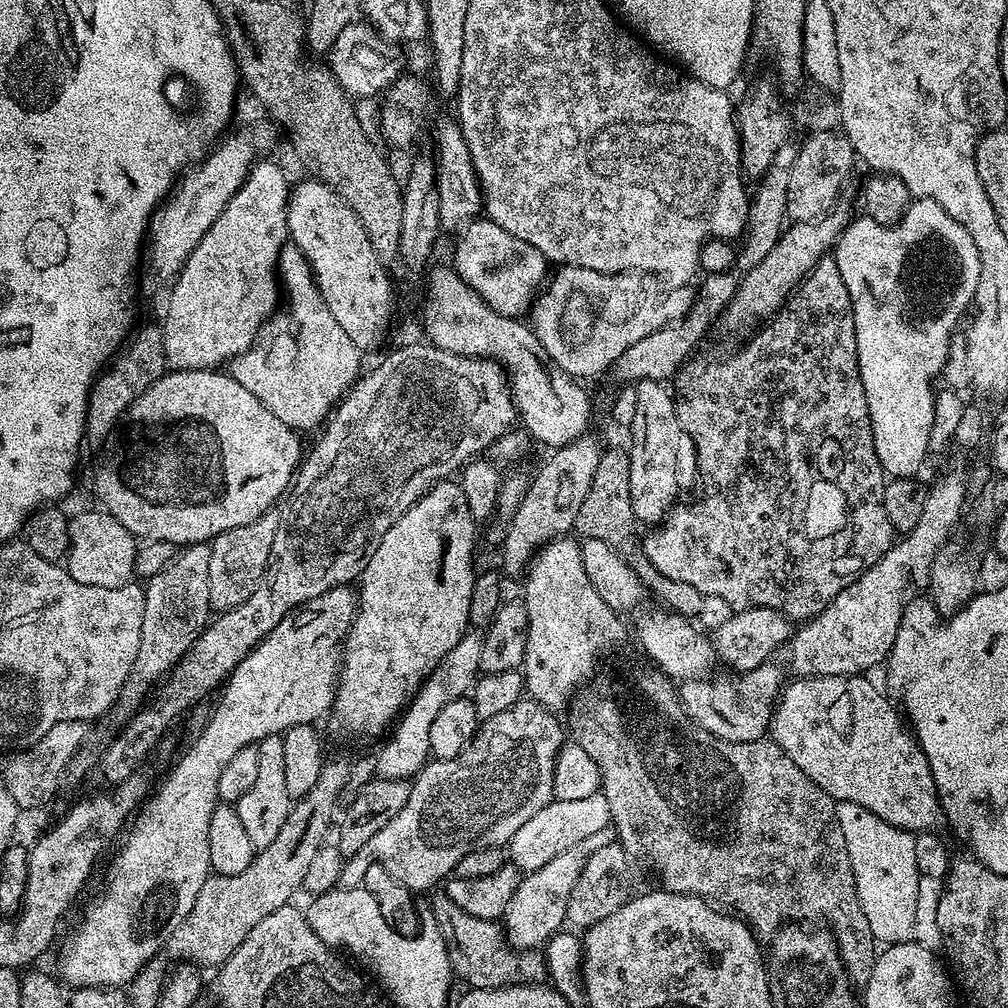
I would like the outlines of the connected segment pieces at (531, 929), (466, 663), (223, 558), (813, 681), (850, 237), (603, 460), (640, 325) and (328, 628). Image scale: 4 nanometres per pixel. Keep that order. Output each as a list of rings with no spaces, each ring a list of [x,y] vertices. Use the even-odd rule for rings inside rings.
[[[583,840],[570,850],[551,859],[540,870],[527,873],[521,879],[518,890],[515,891],[502,917],[505,936],[513,948],[523,950],[539,947],[563,927],[567,919],[570,891],[577,884],[588,854],[593,853],[594,850],[600,850],[600,847],[596,844],[586,844]]]
[[[476,630],[469,631],[434,666],[429,676],[424,678],[424,683],[416,695],[408,703],[399,720],[395,723],[390,737],[392,741],[381,751],[377,751],[377,768],[375,775],[382,780],[406,780],[411,781],[422,771],[424,765],[429,763],[432,751],[430,750],[430,725],[438,713],[446,707],[449,702],[467,697],[475,686],[478,677],[481,675],[480,663],[482,662],[482,648],[484,642],[481,633]],[[396,728],[396,730],[395,730]]]
[[[269,510],[254,522],[246,522],[246,526],[234,526],[234,530],[226,530],[211,541],[210,547],[210,598],[209,605],[217,613],[229,612],[231,608],[242,606],[250,594],[254,594],[256,585],[268,569],[270,546],[274,546],[274,534],[278,534],[279,511]]]
[[[864,674],[805,676],[793,679],[793,684],[785,683],[772,709],[770,738],[783,750],[786,758],[802,770],[802,774],[830,793],[833,800],[857,803],[892,827],[913,834],[927,833],[942,820],[940,798],[936,794],[930,762],[902,721],[897,705],[892,705],[868,679]]]
[[[913,199],[912,204],[906,210],[906,214],[896,224],[879,224],[874,218],[860,214],[845,228],[844,233],[834,245],[834,259],[838,262],[838,270],[842,273],[842,282],[846,282],[846,291],[850,293],[850,302],[854,310],[854,330],[858,342],[858,370],[862,378],[862,390],[866,394],[866,406],[872,423],[872,437],[874,438],[874,450],[878,454],[878,462],[883,466],[885,473],[892,478],[912,478],[916,471],[924,464],[924,459],[930,455],[929,444],[931,442],[932,423],[935,422],[935,402],[937,393],[932,390],[932,383],[936,375],[944,368],[948,360],[948,339],[952,336],[952,327],[956,319],[967,313],[974,304],[976,283],[980,277],[980,259],[978,258],[978,246],[974,246],[974,238],[970,238],[967,230],[959,224],[938,202],[933,200]]]
[[[623,447],[601,451],[598,470],[594,470],[594,482],[590,482],[590,490],[586,493],[586,499],[582,501],[582,507],[578,509],[575,531],[584,540],[598,538],[598,542],[606,542],[611,548],[623,550],[622,555],[628,565],[638,574],[638,578],[644,584],[649,593],[657,596],[659,603],[669,612],[675,612],[677,616],[685,618],[699,617],[702,610],[702,602],[705,596],[690,582],[678,582],[674,578],[666,578],[666,574],[654,567],[654,562],[646,558],[643,547],[628,548],[636,540],[636,528],[638,521],[634,514],[634,506],[630,506],[630,462],[628,453]]]
[[[566,264],[557,267],[551,273],[550,279],[539,289],[536,299],[532,301],[530,327],[532,333],[538,338],[543,355],[555,367],[560,368],[573,378],[596,376],[599,372],[608,372],[616,360],[625,354],[630,346],[633,346],[634,342],[654,334],[655,331],[662,330],[670,322],[683,319],[691,309],[693,299],[694,292],[691,287],[665,290],[653,277],[647,274],[599,272],[582,266]]]
[[[351,587],[332,588],[326,594],[322,594],[313,600],[307,600],[304,604],[300,604],[290,614],[286,614],[286,618],[282,618],[282,622],[278,622],[278,626],[274,626],[274,630],[270,630],[270,634],[266,639],[262,640],[256,649],[246,658],[242,658],[242,662],[238,662],[238,666],[228,677],[223,685],[224,693],[220,696],[220,701],[216,704],[216,709],[212,712],[212,717],[208,720],[208,725],[201,732],[200,737],[193,742],[192,746],[185,752],[184,757],[177,762],[172,773],[165,778],[160,789],[152,796],[152,801],[148,805],[145,803],[139,809],[138,815],[135,817],[134,823],[131,825],[132,833],[128,836],[128,841],[120,848],[120,853],[112,860],[112,865],[108,868],[108,885],[104,888],[104,893],[93,902],[88,908],[88,913],[84,916],[84,921],[76,928],[76,933],[69,938],[64,944],[64,949],[60,952],[60,972],[58,976],[61,981],[69,989],[77,988],[119,988],[123,989],[130,985],[136,975],[147,964],[155,958],[161,951],[162,942],[170,938],[170,934],[181,925],[182,920],[190,912],[190,908],[194,905],[194,900],[198,897],[202,884],[206,882],[208,876],[212,872],[210,866],[210,814],[214,814],[218,803],[218,778],[230,762],[230,758],[234,758],[234,754],[238,754],[238,750],[243,748],[251,748],[267,738],[267,736],[278,736],[288,731],[288,729],[298,726],[299,724],[315,725],[316,720],[320,720],[323,716],[329,715],[332,707],[332,699],[336,696],[336,682],[340,670],[340,662],[342,659],[342,645],[344,637],[348,634],[348,628],[352,624],[352,619],[356,617],[358,607],[358,596]]]

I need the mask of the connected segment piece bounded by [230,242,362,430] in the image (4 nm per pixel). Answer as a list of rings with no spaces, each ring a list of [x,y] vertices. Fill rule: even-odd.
[[[285,244],[278,272],[283,287],[284,284],[288,287],[288,312],[281,311],[265,323],[252,347],[232,359],[230,375],[286,426],[293,430],[319,429],[362,369],[358,361],[352,360],[354,349],[350,338],[334,322],[334,314],[330,314],[330,306],[326,306],[312,277],[312,267],[296,244]]]

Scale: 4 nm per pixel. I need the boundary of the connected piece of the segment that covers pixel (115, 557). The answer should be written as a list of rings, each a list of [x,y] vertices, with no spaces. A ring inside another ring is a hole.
[[[80,512],[68,521],[68,573],[82,586],[117,588],[129,583],[134,576],[134,558],[138,547],[137,537],[122,526],[109,512]]]

